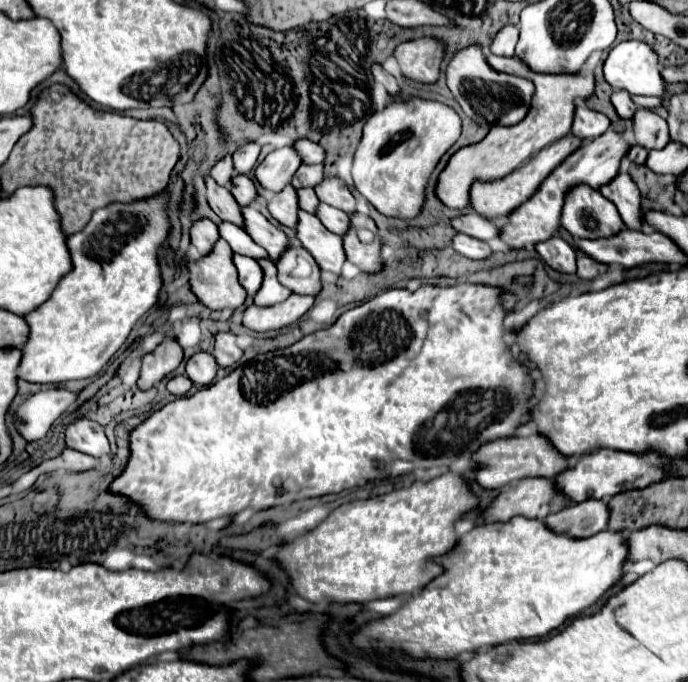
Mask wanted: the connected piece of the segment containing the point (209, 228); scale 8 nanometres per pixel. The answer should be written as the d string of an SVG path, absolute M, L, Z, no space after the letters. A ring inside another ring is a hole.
M200 218L192 224L190 228L190 236L192 236L192 244L198 248L198 252L204 256L212 250L214 242L220 238L218 236L218 228L212 220L208 218Z

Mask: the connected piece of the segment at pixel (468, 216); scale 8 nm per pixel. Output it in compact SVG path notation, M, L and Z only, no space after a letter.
M466 212L458 218L454 218L450 224L458 232L464 232L464 234L468 234L472 238L478 238L478 240L484 240L484 242L488 242L488 240L492 240L500 234L500 228L492 220L476 214L476 212Z

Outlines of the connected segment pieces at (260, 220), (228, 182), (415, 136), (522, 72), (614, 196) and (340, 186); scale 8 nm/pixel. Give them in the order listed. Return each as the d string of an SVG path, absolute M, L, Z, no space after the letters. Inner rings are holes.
M244 206L244 208L242 208L242 216L244 216L244 220L246 220L246 224L244 224L242 228L248 232L248 236L250 236L258 246L262 246L272 260L278 260L280 254L282 254L282 252L288 248L288 244L290 244L290 240L288 240L288 236L284 234L284 230L282 230L280 226L268 222L254 206Z
M224 156L224 158L220 158L214 166L212 166L212 170L210 170L210 176L220 184L220 186L224 186L224 188L230 188L232 186L232 174L234 174L234 170L232 170L232 156Z
M394 100L388 104L382 112L374 112L370 120L364 126L362 142L356 150L354 164L352 164L352 180L354 188L368 198L368 202L386 218L400 218L400 220L412 220L422 212L422 206L426 202L426 186L428 180L438 166L440 158L456 144L460 138L460 116L440 104L440 102L428 102L428 100Z
M488 54L488 64L498 72L514 74L514 76L520 76L520 78L530 78L530 68L526 68L526 64L522 64L522 60L518 60L516 56L502 58L502 56Z
M620 172L610 184L600 188L602 196L606 196L618 208L626 228L642 230L642 212L640 212L640 190L632 182L626 172Z
M326 176L320 184L314 186L320 202L330 204L334 208L344 210L346 214L354 214L356 212L356 200L352 196L352 192L348 190L346 182L338 176Z

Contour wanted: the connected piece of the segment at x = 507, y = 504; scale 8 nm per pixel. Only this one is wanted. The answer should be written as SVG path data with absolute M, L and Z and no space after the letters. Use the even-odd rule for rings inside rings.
M526 478L516 486L502 490L494 502L482 512L482 518L494 520L510 520L510 516L526 516L526 518L546 518L562 508L572 506L572 502L562 496L552 480L546 478Z

